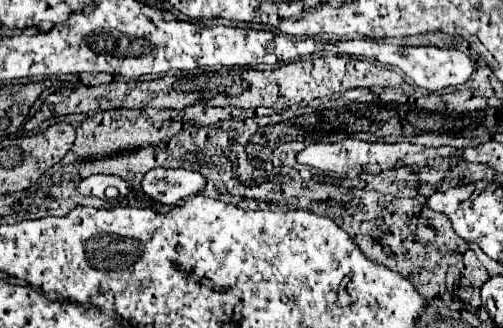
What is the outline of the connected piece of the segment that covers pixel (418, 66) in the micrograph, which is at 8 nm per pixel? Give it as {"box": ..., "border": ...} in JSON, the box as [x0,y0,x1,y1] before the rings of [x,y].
{"box":[361,39,473,91],"border":[[[361,39],[361,55],[377,59],[383,65],[395,65],[403,69],[419,87],[427,91],[441,91],[445,87],[457,87],[469,81],[473,71],[473,61],[469,55],[457,49],[441,49],[441,47],[401,47],[401,45],[387,45],[369,39]]]}

